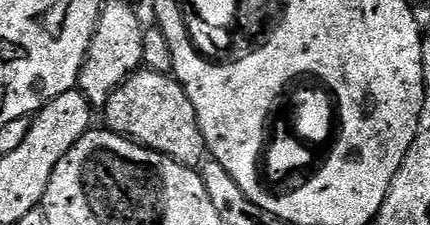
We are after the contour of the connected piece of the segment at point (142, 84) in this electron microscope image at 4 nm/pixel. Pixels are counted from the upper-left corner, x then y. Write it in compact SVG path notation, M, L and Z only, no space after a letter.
M141 67L110 94L102 109L103 127L116 132L128 140L141 144L143 148L166 154L187 168L199 169L206 159L206 149L202 130L198 126L198 114L194 114L194 102L175 75L158 74L154 70Z

